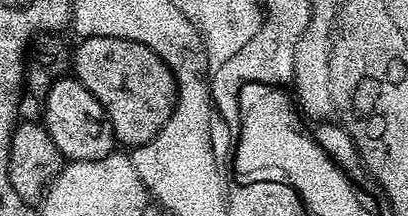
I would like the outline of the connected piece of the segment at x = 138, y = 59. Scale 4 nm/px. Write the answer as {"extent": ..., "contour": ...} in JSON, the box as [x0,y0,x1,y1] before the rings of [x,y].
{"extent":[71,37,177,147],"contour":[[[86,37],[80,42],[81,46],[74,48],[71,53],[71,69],[77,80],[99,99],[99,103],[107,111],[107,119],[113,128],[113,136],[125,147],[145,145],[171,119],[173,109],[177,105],[177,79],[167,63],[151,47],[143,43],[135,43],[131,39],[118,37]]]}

